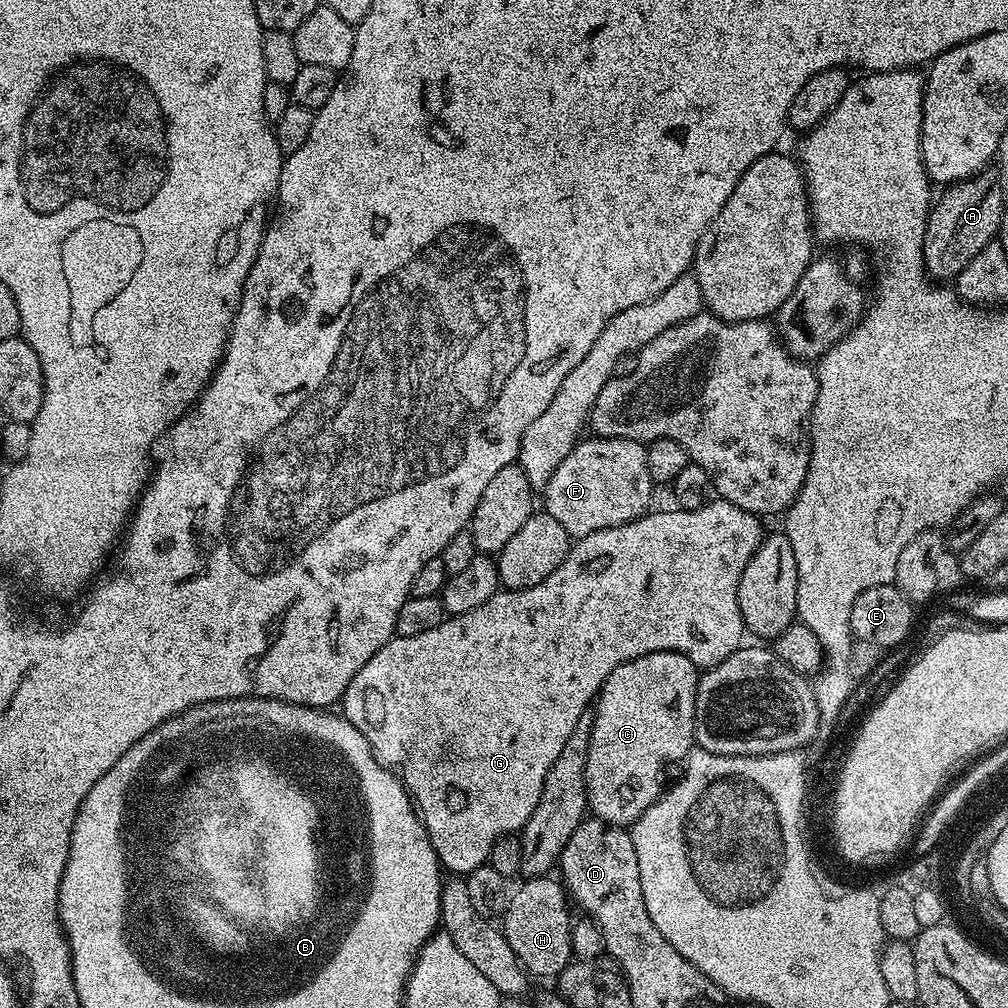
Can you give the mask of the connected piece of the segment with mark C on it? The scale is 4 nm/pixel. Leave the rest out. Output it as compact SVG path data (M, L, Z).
M651 652L645 656L634 658L622 666L618 666L606 678L594 701L594 719L592 722L592 733L590 734L590 750L586 754L586 790L588 791L588 806L591 815L598 820L605 820L607 824L617 826L631 826L637 818L645 812L655 800L660 799L662 787L660 783L664 780L664 771L668 768L668 760L683 761L688 753L693 751L696 738L696 686L698 683L698 669L696 665L677 652Z

